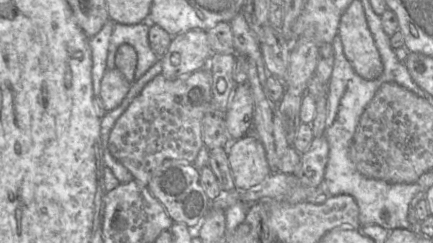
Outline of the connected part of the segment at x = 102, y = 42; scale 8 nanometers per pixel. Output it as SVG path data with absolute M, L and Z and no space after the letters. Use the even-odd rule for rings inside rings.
M108 19L101 30L89 39L92 52L92 84L94 96L100 96L101 81L107 70L107 57L115 21Z

